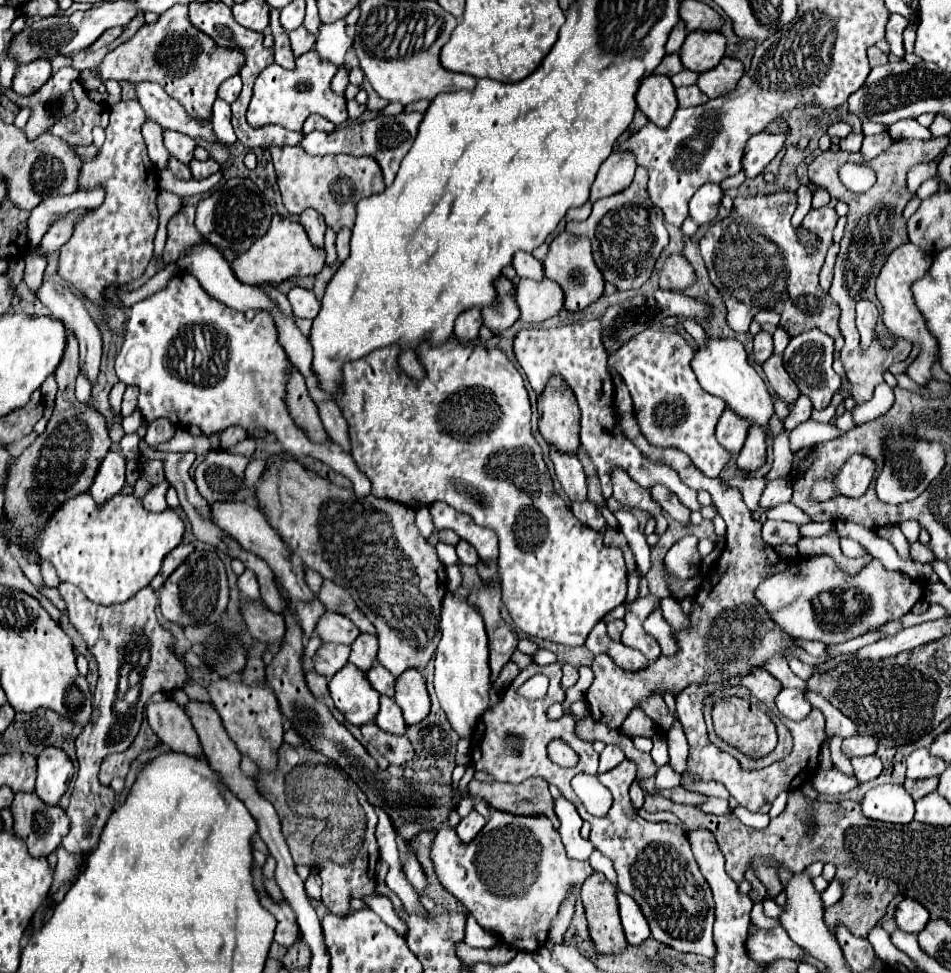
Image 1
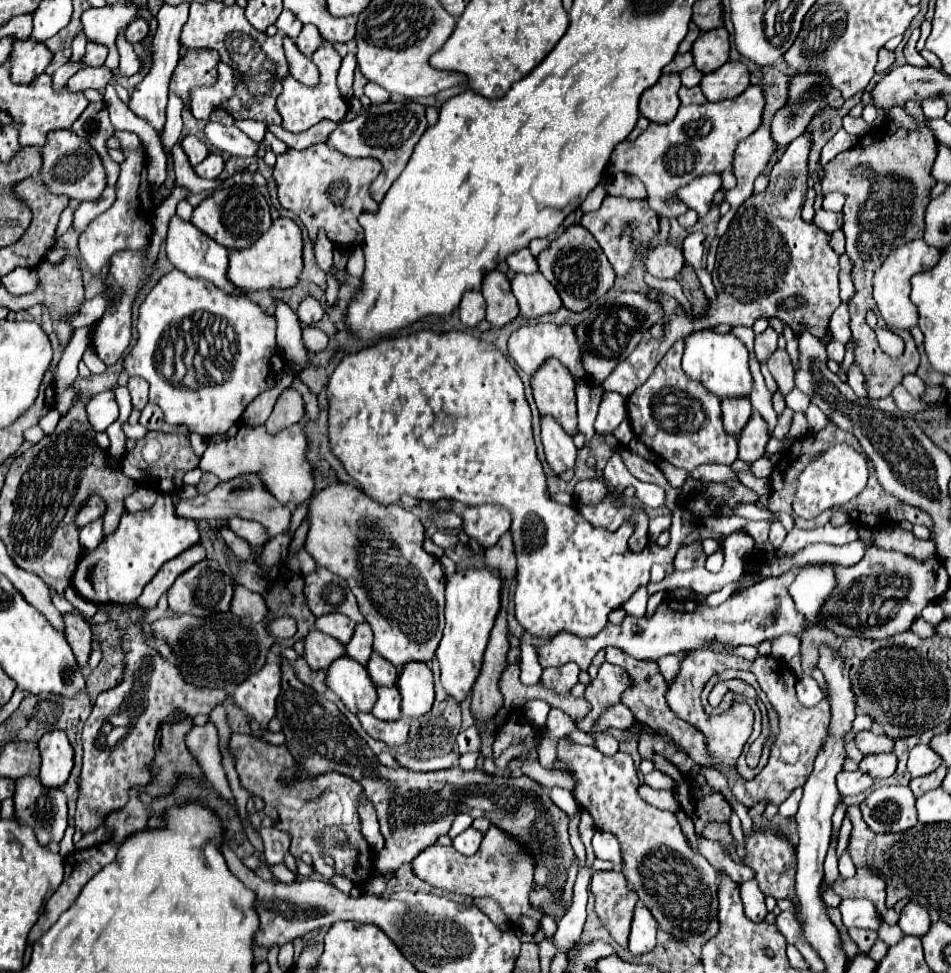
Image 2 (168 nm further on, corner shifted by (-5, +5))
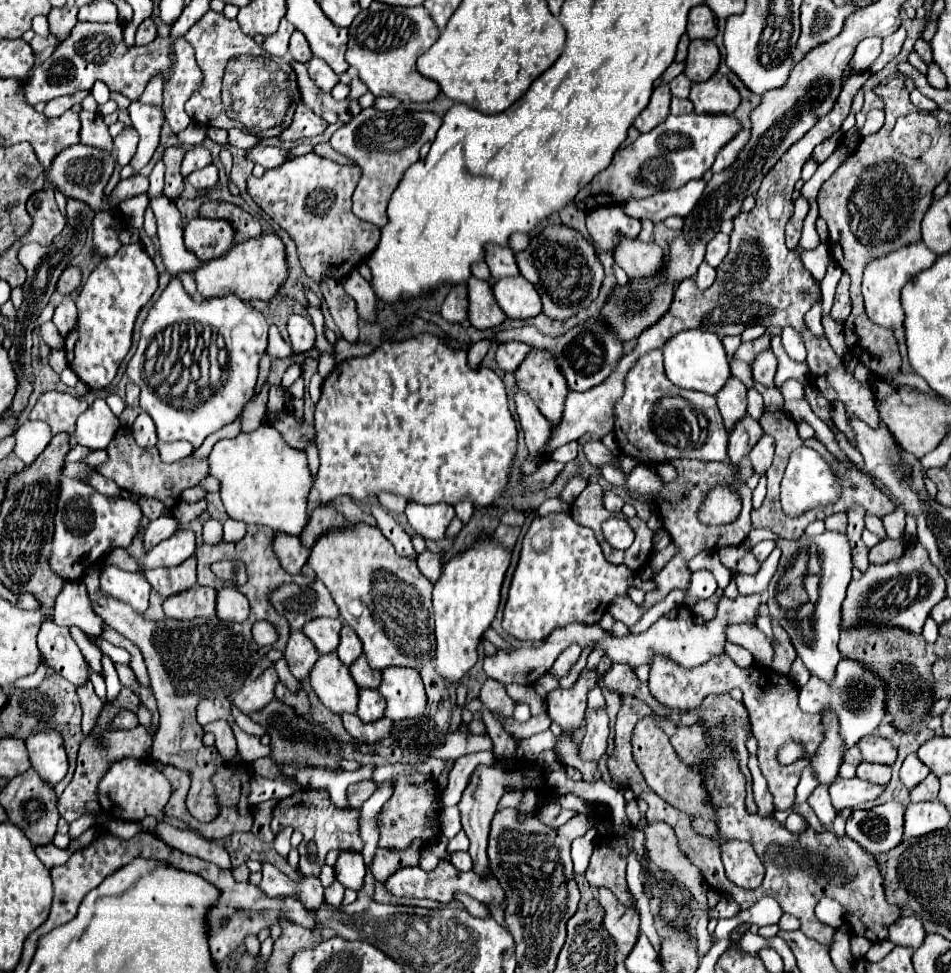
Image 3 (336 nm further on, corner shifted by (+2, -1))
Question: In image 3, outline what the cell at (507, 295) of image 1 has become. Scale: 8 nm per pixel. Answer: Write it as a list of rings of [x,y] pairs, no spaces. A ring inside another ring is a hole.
[[[471,277],[467,281],[467,291],[469,291],[467,319],[475,329],[493,329],[507,319],[501,307],[497,307],[493,299],[493,289],[487,281],[479,281]]]

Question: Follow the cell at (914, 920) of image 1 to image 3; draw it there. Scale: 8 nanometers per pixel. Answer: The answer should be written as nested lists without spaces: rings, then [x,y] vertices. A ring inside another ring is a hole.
[[[901,917],[889,927],[889,941],[895,945],[905,945],[917,949],[925,939],[923,925],[917,917]]]

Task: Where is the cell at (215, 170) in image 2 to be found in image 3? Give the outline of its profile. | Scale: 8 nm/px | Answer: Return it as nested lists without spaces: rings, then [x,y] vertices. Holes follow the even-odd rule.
[[[207,165],[205,169],[201,171],[195,171],[193,175],[187,177],[189,183],[195,187],[195,189],[211,189],[217,179],[219,179],[219,173],[217,173],[217,167],[215,165]]]

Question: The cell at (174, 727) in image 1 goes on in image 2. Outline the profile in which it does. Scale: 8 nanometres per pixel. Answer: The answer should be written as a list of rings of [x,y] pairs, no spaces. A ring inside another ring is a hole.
[[[206,723],[202,727],[192,727],[186,733],[186,747],[192,753],[192,757],[200,763],[204,775],[210,779],[210,783],[218,789],[218,793],[228,799],[234,801],[232,791],[228,787],[224,769],[222,769],[222,755],[218,749],[218,737],[216,737],[216,727],[214,723]]]

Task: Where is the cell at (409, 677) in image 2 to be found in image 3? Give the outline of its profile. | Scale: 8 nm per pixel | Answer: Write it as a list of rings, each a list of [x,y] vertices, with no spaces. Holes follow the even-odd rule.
[[[387,667],[381,673],[379,693],[387,701],[385,717],[391,721],[417,717],[425,709],[425,689],[419,671],[409,667]]]

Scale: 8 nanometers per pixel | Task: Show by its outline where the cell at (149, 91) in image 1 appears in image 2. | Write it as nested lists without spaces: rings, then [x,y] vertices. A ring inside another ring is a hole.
[[[208,121],[204,125],[204,135],[206,139],[220,151],[228,151],[230,155],[238,155],[238,157],[250,157],[258,153],[258,143],[252,143],[248,137],[244,137],[244,133],[240,133],[240,129],[236,127],[226,127],[220,123],[212,123]]]

